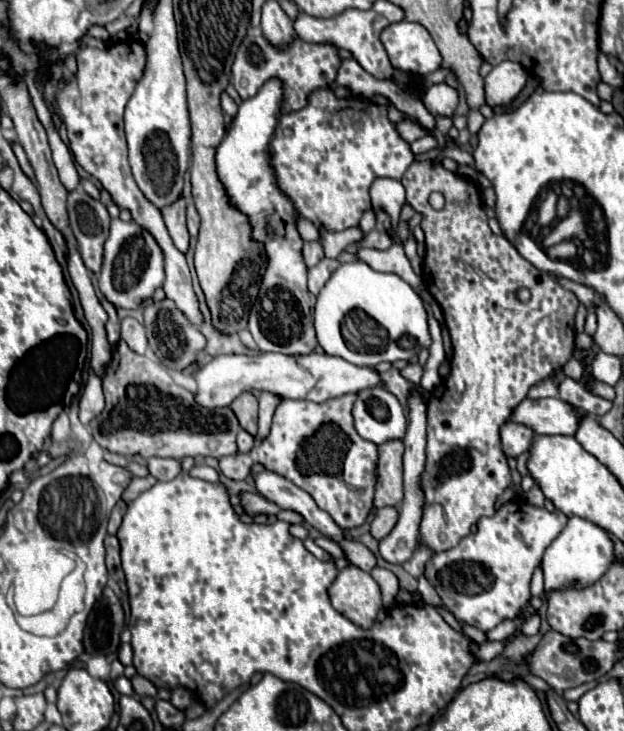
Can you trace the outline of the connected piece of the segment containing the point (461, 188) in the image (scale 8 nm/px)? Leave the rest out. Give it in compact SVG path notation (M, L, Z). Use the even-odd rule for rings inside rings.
M417 159L417 161L411 163L411 167L407 169L407 173L403 175L401 183L403 183L405 191L407 191L407 205L411 205L413 211L421 213L421 217L423 217L421 219L421 229L425 233L427 253L425 253L423 275L421 277L423 277L423 283L425 283L427 291L433 295L433 299L443 309L445 325L449 329L451 345L453 345L451 373L449 373L449 377L439 387L433 389L433 397L427 403L427 465L425 465L425 473L423 473L423 479L421 479L421 487L425 491L425 507L423 507L423 519L421 519L421 543L425 543L427 547L431 547L433 551L443 551L443 549L455 547L465 535L469 535L471 527L479 521L479 517L483 517L483 515L495 515L495 509L493 509L495 499L511 485L511 471L509 471L509 465L507 465L507 457L505 457L505 453L501 449L499 427L509 421L511 411L515 409L515 405L519 405L519 401L525 399L525 395L527 395L527 391L529 391L531 385L537 385L539 381L553 377L573 357L573 349L575 349L575 313L577 313L577 307L579 307L579 299L575 297L575 293L571 293L569 289L561 287L549 273L543 273L543 271L535 269L529 261L523 261L523 257L519 257L519 253L515 253L515 249L511 249L511 243L505 237L495 235L489 229L487 215L485 215L483 205L481 205L481 193L473 185L473 181L469 181L467 177L463 177L459 173L453 173L453 171L447 171L441 163L433 163L431 159L425 159L425 161ZM433 191L439 191L445 197L445 207L441 211L435 211L429 205L429 195ZM519 287L529 289L531 299L527 303L521 303L515 297L515 291Z

